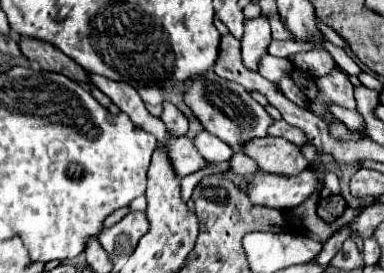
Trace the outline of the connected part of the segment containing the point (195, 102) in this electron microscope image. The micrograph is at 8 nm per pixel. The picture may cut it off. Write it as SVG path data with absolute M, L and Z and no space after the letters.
M208 71L202 77L194 77L188 83L190 89L186 91L186 105L194 111L194 115L198 117L198 121L204 125L208 133L226 141L236 153L242 151L248 141L268 135L272 117L242 85L226 81L218 77L214 71Z

